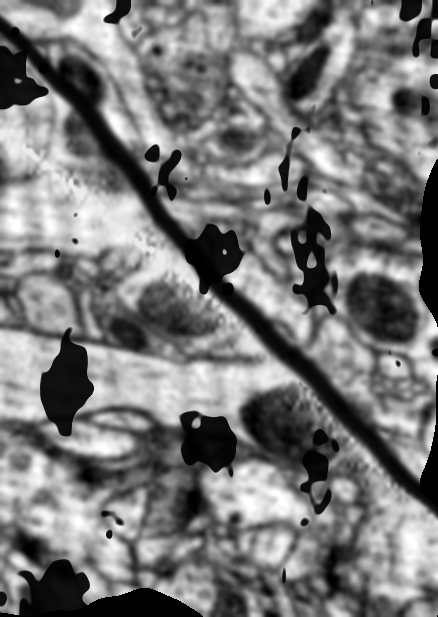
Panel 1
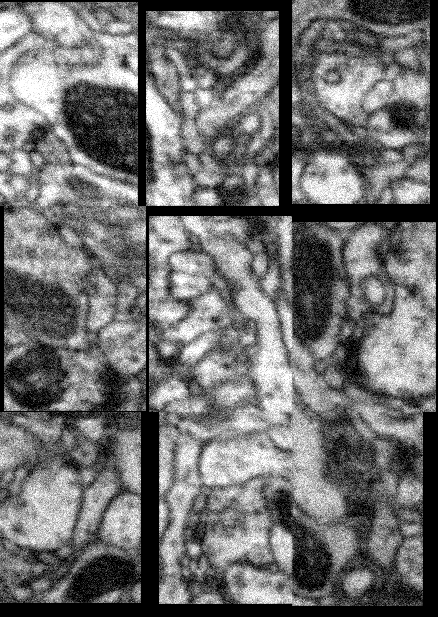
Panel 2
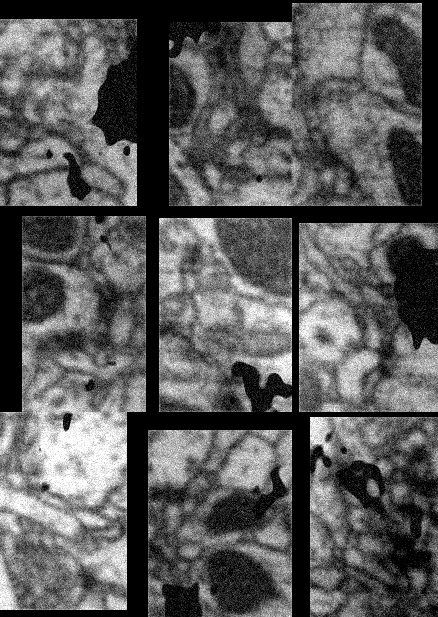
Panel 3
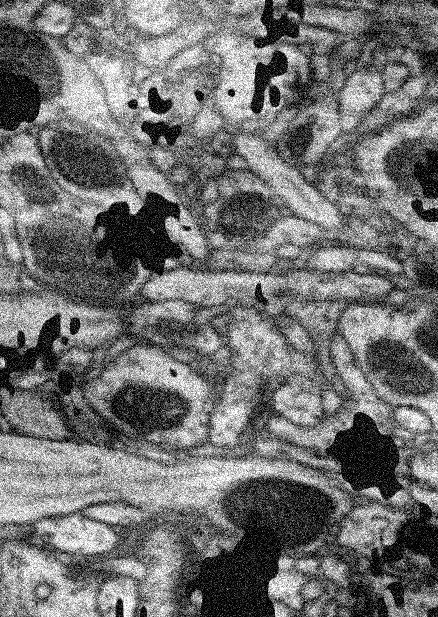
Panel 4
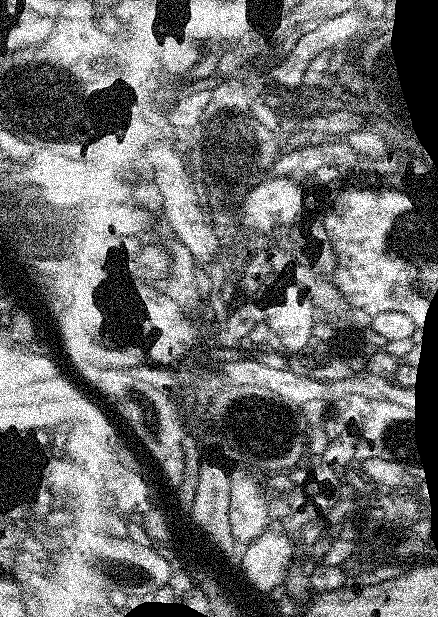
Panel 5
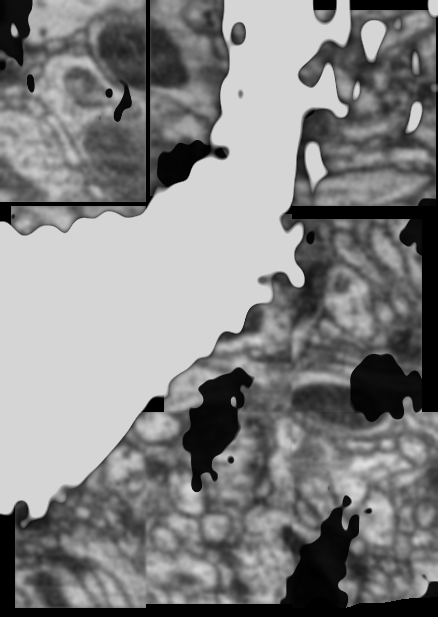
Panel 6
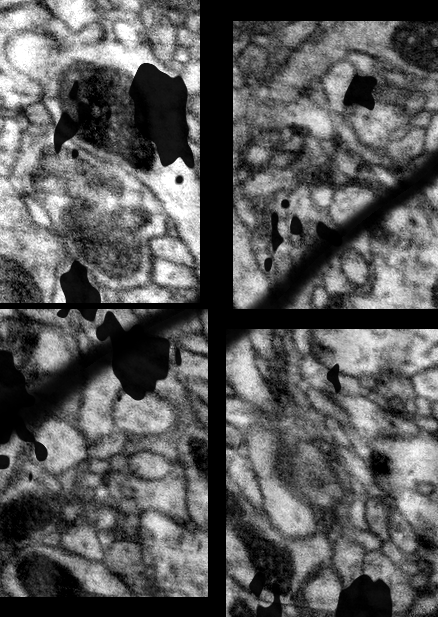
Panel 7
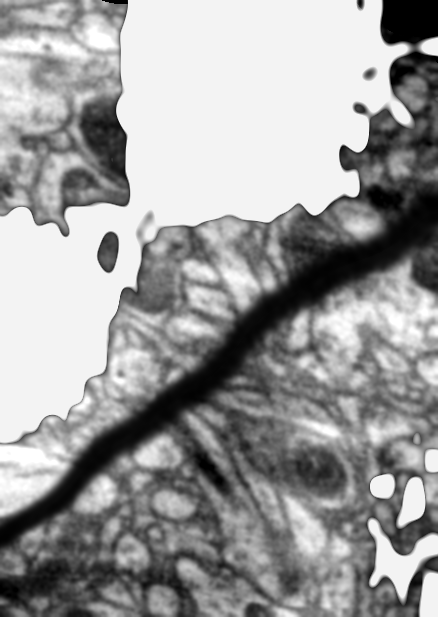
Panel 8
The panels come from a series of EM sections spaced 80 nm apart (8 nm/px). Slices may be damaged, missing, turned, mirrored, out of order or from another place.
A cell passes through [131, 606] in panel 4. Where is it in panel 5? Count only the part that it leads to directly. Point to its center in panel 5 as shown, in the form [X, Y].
[130, 488]

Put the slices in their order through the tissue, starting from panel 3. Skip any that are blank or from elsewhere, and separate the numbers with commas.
3, 2, 7, 8, 5, 6, 4, 1

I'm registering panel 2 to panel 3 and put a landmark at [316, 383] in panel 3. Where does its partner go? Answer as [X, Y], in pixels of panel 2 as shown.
[324, 262]

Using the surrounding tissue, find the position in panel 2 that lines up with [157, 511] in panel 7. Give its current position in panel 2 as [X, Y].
[243, 560]

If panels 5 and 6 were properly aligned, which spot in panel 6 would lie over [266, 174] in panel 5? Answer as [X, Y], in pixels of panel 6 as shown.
[344, 165]

